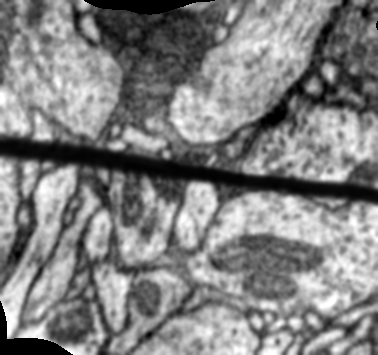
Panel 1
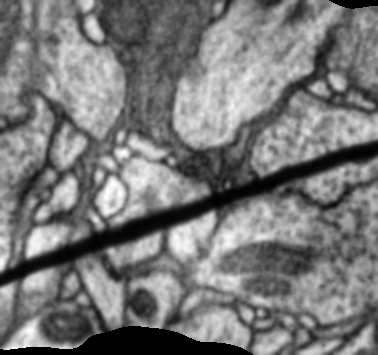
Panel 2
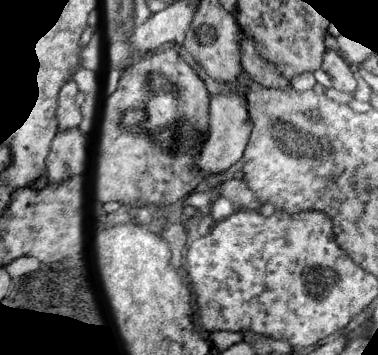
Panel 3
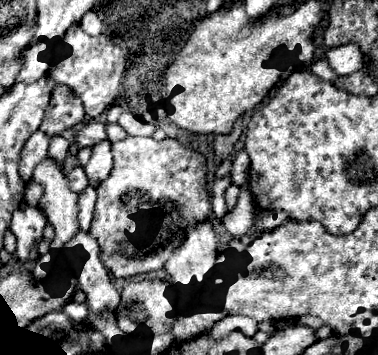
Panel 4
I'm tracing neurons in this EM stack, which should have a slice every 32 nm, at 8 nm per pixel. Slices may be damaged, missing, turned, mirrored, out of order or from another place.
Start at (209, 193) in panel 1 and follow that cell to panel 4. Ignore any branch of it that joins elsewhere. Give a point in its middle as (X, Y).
(189, 269)

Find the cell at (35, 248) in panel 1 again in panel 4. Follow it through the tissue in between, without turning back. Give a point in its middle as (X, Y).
(28, 224)

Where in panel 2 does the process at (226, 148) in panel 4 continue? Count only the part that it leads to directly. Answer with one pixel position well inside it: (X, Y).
(234, 155)

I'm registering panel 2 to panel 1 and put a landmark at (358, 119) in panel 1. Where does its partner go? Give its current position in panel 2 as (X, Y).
(368, 117)

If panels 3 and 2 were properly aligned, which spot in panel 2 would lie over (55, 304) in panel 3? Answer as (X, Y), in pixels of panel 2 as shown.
(142, 8)

